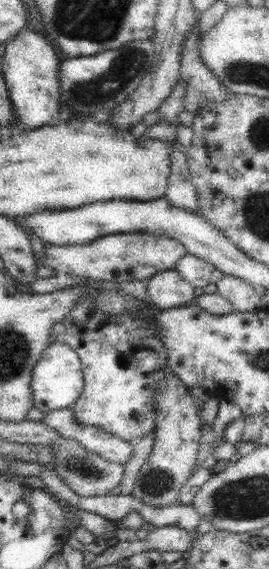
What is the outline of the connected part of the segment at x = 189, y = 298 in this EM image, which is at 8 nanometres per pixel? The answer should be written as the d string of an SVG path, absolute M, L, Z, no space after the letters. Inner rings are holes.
M175 269L157 272L145 283L151 299L162 310L190 305L199 293L195 287L181 278Z

